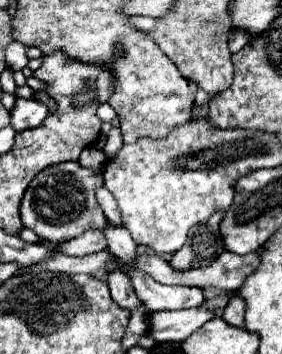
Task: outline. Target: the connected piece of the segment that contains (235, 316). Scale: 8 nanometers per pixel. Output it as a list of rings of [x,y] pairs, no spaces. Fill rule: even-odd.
[[[232,295],[224,313],[222,313],[222,319],[234,327],[244,327],[244,309],[246,309],[244,301],[240,297]]]

